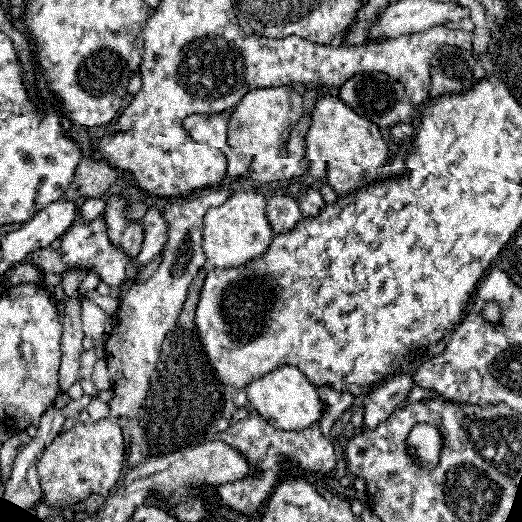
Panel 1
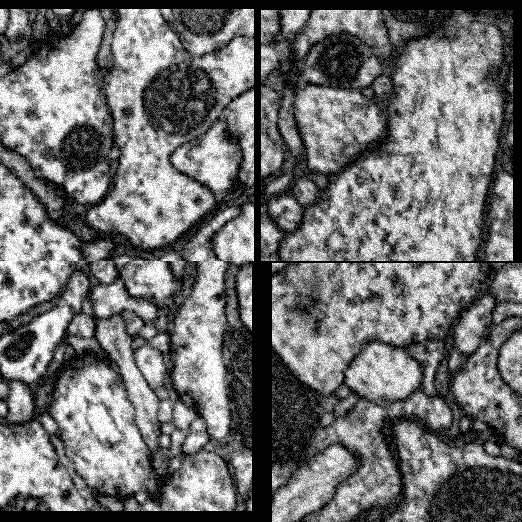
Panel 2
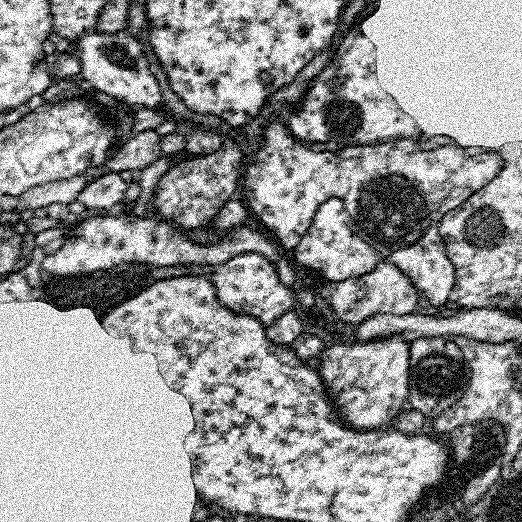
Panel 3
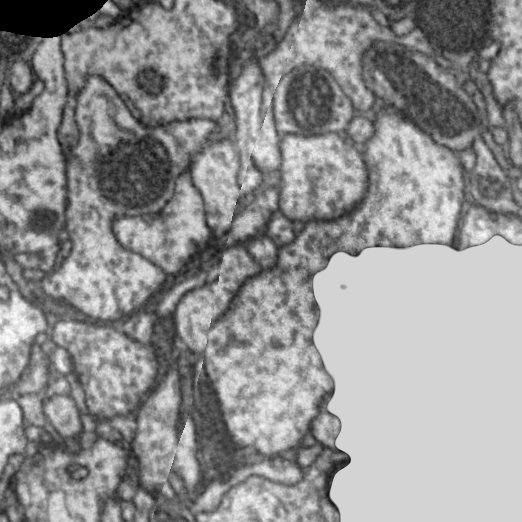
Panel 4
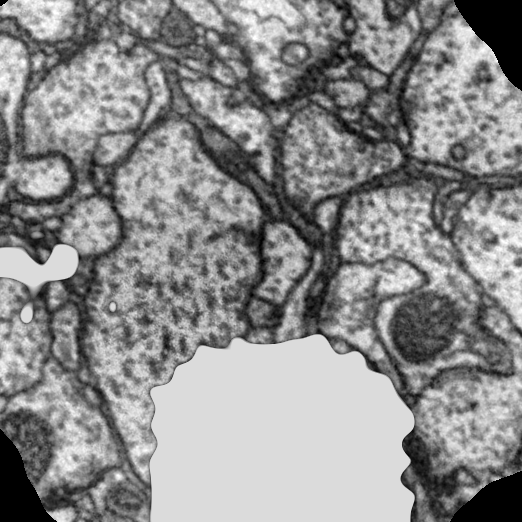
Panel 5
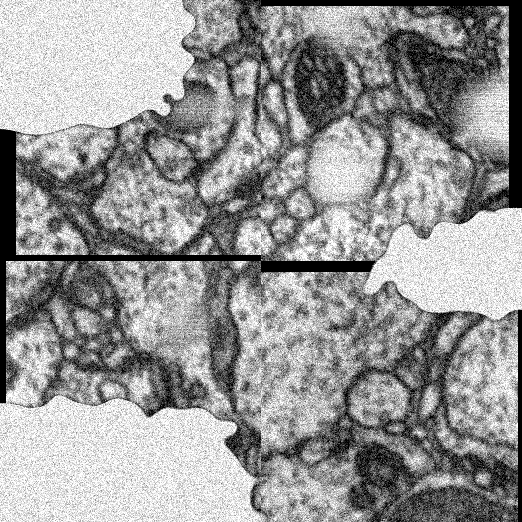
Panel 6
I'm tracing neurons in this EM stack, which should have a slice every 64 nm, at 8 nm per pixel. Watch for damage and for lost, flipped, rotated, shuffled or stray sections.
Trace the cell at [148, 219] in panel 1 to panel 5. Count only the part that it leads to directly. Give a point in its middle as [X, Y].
[325, 211]

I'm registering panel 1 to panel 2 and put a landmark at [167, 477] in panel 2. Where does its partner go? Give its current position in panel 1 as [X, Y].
[63, 429]

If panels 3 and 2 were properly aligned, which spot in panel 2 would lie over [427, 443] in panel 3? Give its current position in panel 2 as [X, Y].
[408, 74]

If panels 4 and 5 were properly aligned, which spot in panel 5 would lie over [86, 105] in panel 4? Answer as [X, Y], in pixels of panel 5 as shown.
[503, 353]

